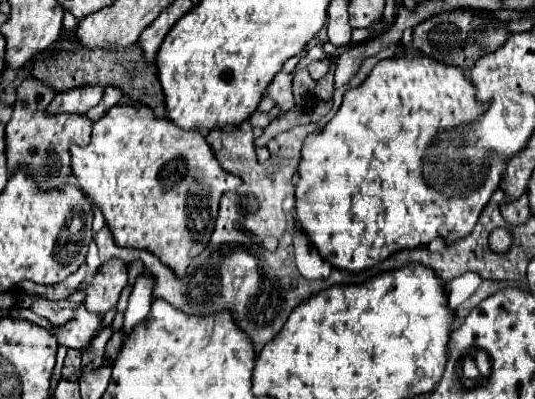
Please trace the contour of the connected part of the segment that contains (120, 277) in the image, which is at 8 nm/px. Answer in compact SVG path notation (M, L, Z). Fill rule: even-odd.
M111 259L103 263L85 289L87 311L105 315L119 301L123 287L127 285L127 265L121 259Z

